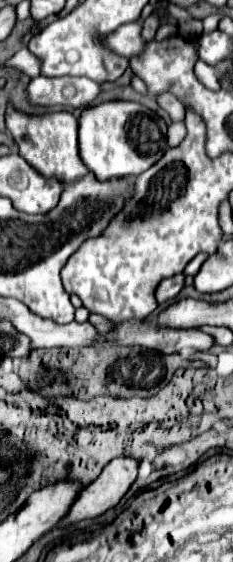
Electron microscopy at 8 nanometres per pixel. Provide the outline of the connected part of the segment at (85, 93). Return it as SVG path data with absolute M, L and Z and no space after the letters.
M36 77L30 81L28 85L28 97L32 103L36 105L44 105L44 107L64 107L70 105L72 109L82 109L86 107L96 95L100 93L100 83L90 81L88 77Z

